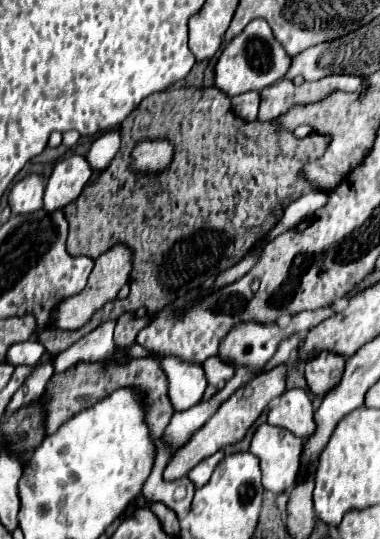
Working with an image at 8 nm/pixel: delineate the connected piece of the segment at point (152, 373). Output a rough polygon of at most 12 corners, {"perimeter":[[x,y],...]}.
{"perimeter":[[154,358],[128,366],[80,362],[54,374],[48,434],[116,388],[146,404],[150,438],[174,414],[164,372]]}

